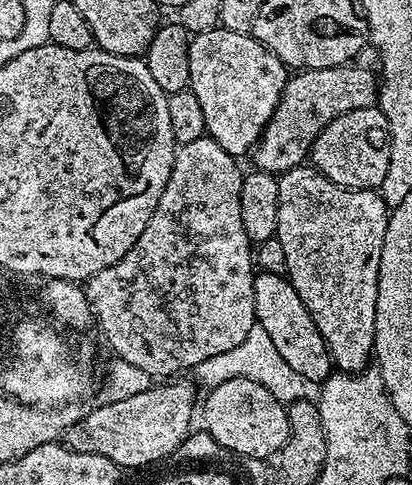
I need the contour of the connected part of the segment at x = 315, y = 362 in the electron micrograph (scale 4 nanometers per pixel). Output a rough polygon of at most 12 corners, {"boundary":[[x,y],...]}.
{"boundary":[[284,274],[255,277],[254,312],[309,383],[334,370],[328,345]]}

